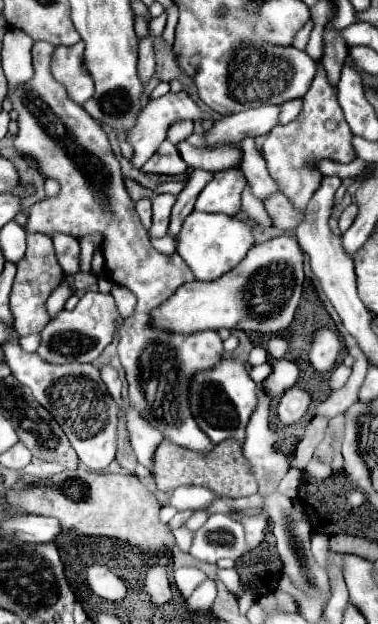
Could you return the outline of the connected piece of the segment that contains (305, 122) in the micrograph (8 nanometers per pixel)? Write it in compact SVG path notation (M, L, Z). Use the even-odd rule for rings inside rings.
M319 66L309 92L303 96L303 112L291 124L273 128L273 132L267 134L267 140L263 144L263 156L267 162L269 174L277 182L279 192L291 200L297 212L305 210L307 200L319 188L321 174L313 168L317 160L329 158L329 160L343 162L343 164L355 160L351 138L353 134L351 134L349 124L345 124L343 112L337 104L335 88L331 88L325 76L325 70Z

